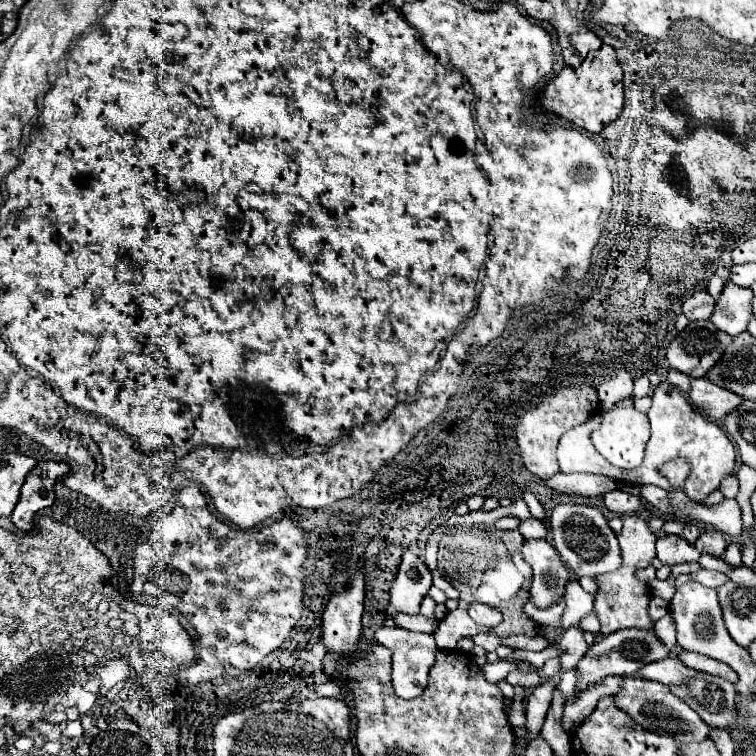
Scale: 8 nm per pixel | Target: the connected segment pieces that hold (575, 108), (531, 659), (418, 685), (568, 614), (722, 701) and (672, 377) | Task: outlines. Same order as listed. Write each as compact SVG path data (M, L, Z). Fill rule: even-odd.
M601 46L597 60L591 64L589 72L577 72L573 68L563 68L559 76L555 76L541 92L537 104L541 112L555 114L565 118L567 122L587 130L601 132L603 126L613 122L623 108L623 70L615 58L615 50L611 46Z
M553 646L545 648L543 652L527 652L527 650L521 650L521 648L515 648L515 650L513 650L513 658L527 660L529 664L533 664L533 666L537 666L537 668L541 668L541 666L545 664L545 660L549 660L549 658L553 658L553 656L557 656L557 650L555 650Z
M379 626L375 640L393 652L393 688L401 698L417 698L427 686L427 674L435 664L437 644L433 634L417 634L397 626Z
M569 580L565 586L565 612L561 616L561 626L551 628L551 626L539 626L539 634L549 638L555 634L565 632L569 626L577 624L579 620L583 620L587 614L591 614L593 610L593 596L587 594L577 580Z
M665 658L665 660L649 662L639 668L639 678L655 680L665 686L671 686L673 694L685 700L709 726L729 732L729 724L733 724L733 704L735 704L735 686L731 682L699 672L699 670L693 670L693 668L687 668L685 664L681 664L679 658Z
M669 370L667 374L667 380L681 392L681 394L687 394L689 392L689 386L691 386L691 378L685 376L683 372L677 372L677 370Z

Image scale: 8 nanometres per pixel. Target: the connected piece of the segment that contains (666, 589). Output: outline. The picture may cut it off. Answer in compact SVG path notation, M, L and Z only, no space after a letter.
M651 580L649 586L651 586L651 592L653 592L655 596L663 598L665 602L671 602L673 596L675 596L675 590L677 590L677 586L673 586L673 584L665 582L665 580Z

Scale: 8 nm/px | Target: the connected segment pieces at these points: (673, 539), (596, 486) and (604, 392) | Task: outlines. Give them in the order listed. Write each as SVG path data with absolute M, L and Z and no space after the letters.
M663 534L657 538L657 558L663 564L679 564L679 562L697 562L699 560L697 548L681 536Z
M555 474L551 478L543 480L545 486L553 488L555 492L563 494L579 494L579 496L601 496L605 492L617 490L617 482L599 476L599 474Z
M621 370L621 372L613 374L613 376L607 376L607 378L599 384L597 392L599 392L601 408L611 408L611 406L615 406L619 400L631 398L631 394L633 394L633 380L631 380L629 372Z

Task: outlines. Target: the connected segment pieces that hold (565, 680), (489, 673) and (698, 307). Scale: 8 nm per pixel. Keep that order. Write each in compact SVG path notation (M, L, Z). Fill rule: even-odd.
M569 670L565 672L565 676L561 678L561 684L557 686L561 690L563 696L573 698L577 694L577 670Z
M495 662L495 664L485 664L483 666L483 674L485 674L485 678L489 680L489 682L499 682L499 680L503 680L511 670L513 670L515 666L511 664L511 662Z
M701 288L699 292L693 292L685 302L683 302L683 314L693 322L693 320L709 320L711 312L715 308L713 296L707 292L707 288Z

